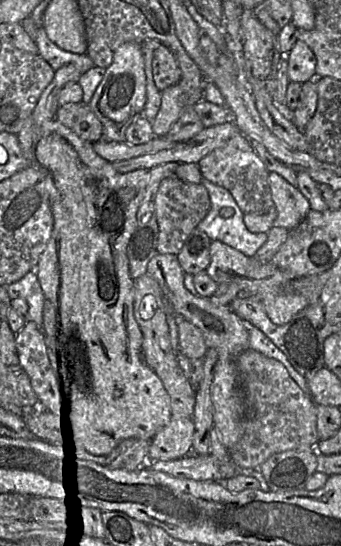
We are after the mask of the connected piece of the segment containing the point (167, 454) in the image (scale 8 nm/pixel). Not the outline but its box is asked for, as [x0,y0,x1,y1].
[148,417,194,461]

